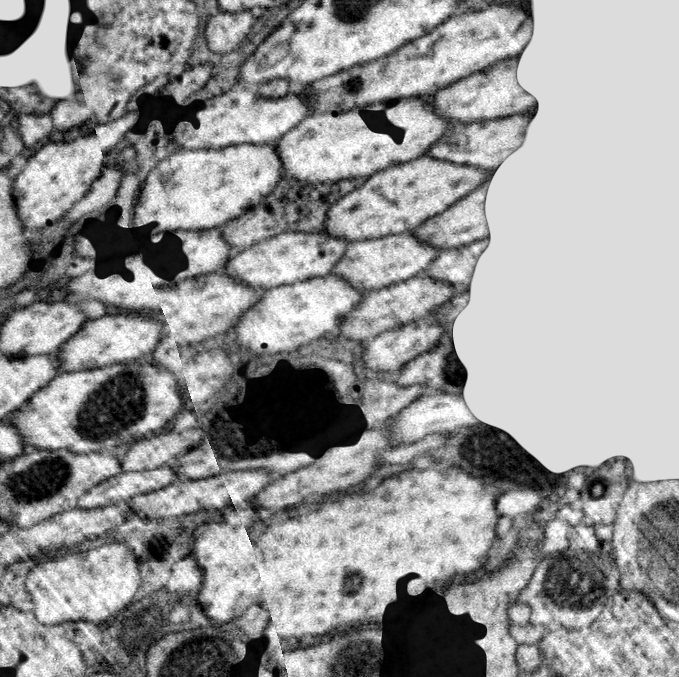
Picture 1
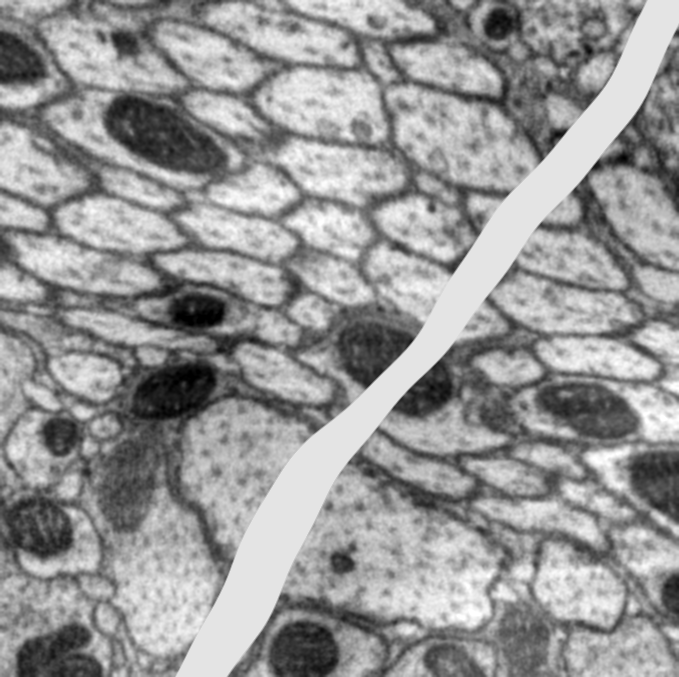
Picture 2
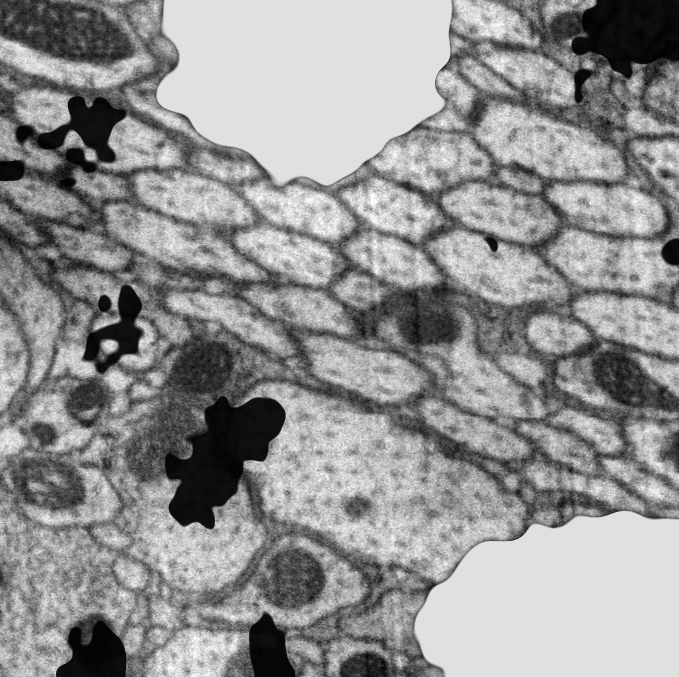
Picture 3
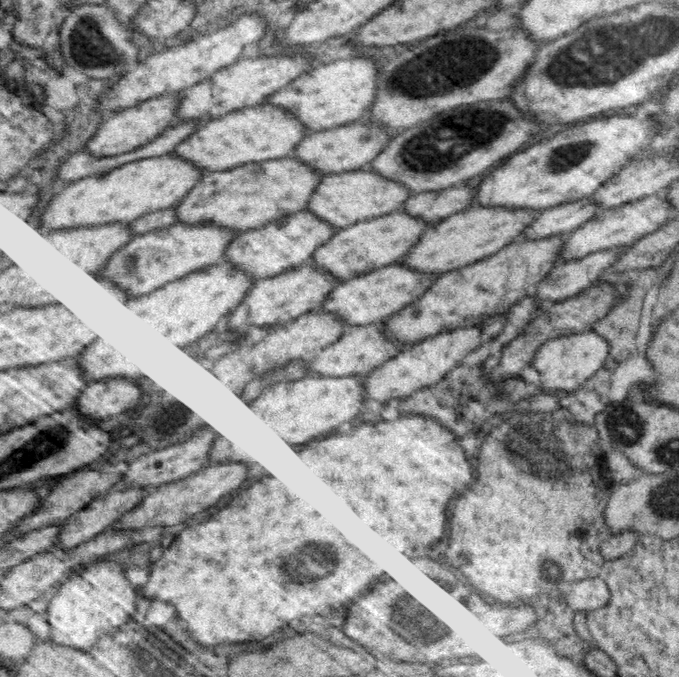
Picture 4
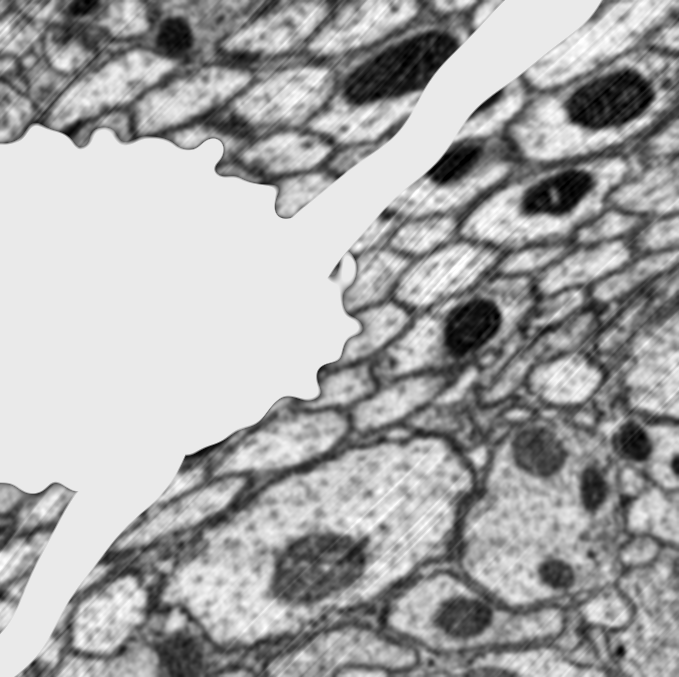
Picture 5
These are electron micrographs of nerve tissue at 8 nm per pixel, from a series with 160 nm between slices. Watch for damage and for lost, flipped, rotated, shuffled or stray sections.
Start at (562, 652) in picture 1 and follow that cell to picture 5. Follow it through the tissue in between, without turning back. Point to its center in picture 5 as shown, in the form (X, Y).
(666, 650)

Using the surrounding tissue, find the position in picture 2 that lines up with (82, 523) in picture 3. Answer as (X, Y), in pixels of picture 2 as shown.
(52, 566)

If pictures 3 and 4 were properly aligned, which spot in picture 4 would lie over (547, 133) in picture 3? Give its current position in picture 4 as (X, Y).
(149, 166)

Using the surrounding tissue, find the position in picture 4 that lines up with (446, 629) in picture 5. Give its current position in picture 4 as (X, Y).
(424, 627)

